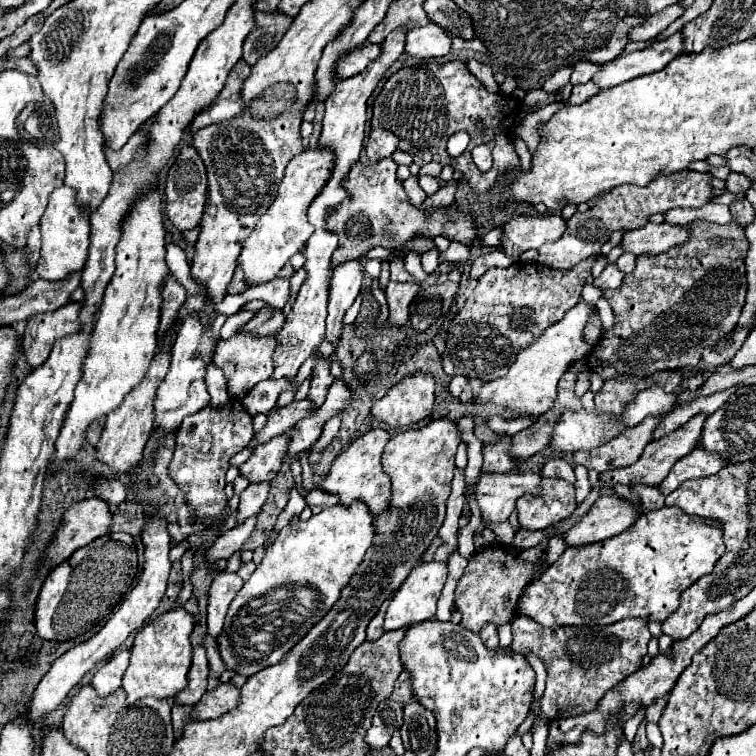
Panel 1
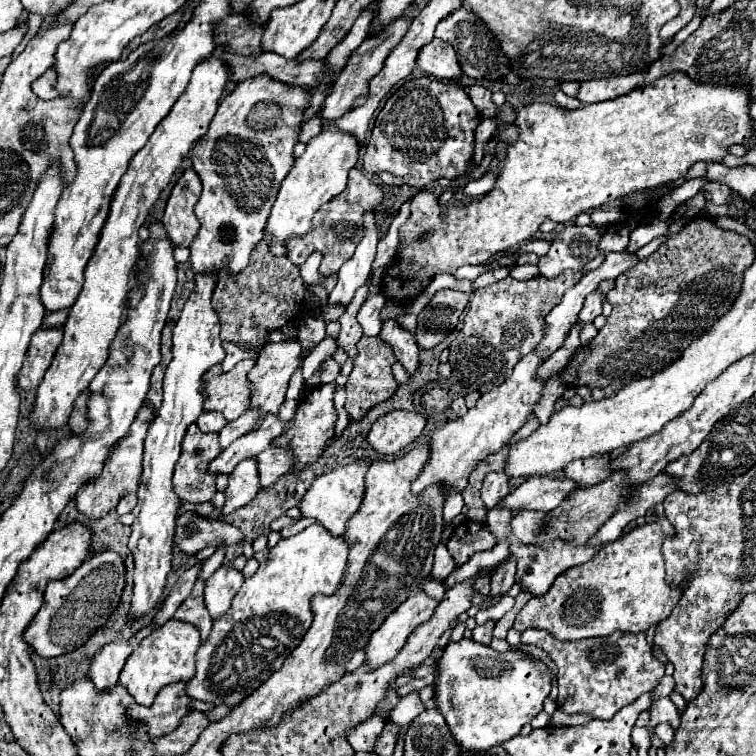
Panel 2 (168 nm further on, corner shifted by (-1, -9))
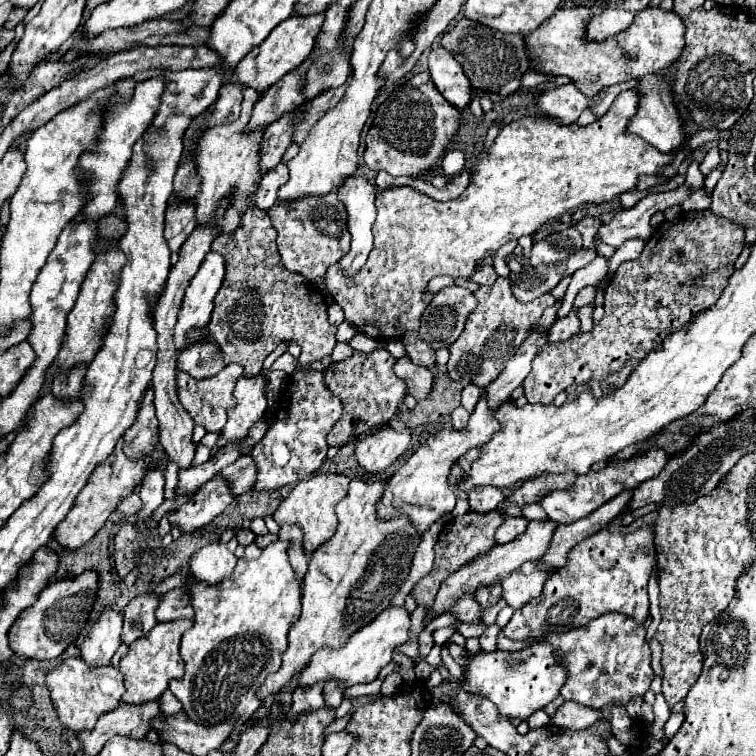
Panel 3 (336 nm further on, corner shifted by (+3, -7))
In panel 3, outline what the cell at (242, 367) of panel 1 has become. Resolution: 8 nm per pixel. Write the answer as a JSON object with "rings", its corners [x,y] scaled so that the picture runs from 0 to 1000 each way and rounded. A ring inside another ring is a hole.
{"rings":[[[312,480],[299,483],[286,499],[278,501],[257,501],[251,496],[246,496],[243,491],[235,491],[233,504],[235,504],[235,528],[243,536],[243,541],[254,549],[254,554],[262,562],[270,562],[272,570],[294,570],[294,565],[299,562],[299,544],[304,538],[310,538],[310,507],[315,504],[315,499],[320,496],[320,485]]]}

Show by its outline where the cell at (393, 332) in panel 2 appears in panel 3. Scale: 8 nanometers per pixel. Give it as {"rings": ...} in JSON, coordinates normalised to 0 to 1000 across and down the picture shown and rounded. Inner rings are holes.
{"rings":[[[534,470],[529,475],[524,475],[521,480],[521,493],[537,504],[540,509],[540,520],[556,530],[561,528],[569,515],[571,515],[571,493],[563,488],[563,485],[556,485],[556,483],[548,483],[542,478],[542,470]]]}

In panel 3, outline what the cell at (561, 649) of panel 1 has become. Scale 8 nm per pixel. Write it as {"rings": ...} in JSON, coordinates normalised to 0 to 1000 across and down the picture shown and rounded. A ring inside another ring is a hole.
{"rings":[[[807,811],[783,819],[780,824],[775,824],[775,829],[749,835],[749,840],[717,840],[717,845],[677,848],[661,835],[659,858],[685,861],[693,858],[693,851],[728,851],[733,856],[735,874],[751,890],[751,898],[741,914],[746,927],[762,927],[783,938],[796,938],[807,930],[828,933],[833,925],[849,922],[860,911],[865,888],[860,882],[860,856],[852,848],[852,840],[852,827],[841,827],[833,816],[823,811]]]}

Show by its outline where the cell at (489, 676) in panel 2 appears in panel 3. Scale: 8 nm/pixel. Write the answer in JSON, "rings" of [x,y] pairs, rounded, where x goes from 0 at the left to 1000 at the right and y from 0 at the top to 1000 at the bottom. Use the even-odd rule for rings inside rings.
{"rings":[[[706,851],[690,861],[632,861],[614,866],[614,911],[619,917],[640,919],[656,930],[661,946],[672,951],[698,951],[706,940],[720,938],[741,914],[749,901],[749,888],[738,882],[733,872],[733,858],[728,851]]]}

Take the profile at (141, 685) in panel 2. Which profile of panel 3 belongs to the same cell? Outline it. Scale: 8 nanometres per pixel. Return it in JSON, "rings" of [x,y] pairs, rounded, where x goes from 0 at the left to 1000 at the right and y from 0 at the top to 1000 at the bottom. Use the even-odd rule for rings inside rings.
{"rings":[[[238,819],[238,821],[225,821],[225,824],[209,824],[196,840],[180,845],[169,864],[159,872],[159,888],[164,893],[164,906],[167,917],[161,919],[164,930],[193,930],[201,925],[209,925],[220,911],[225,898],[241,898],[243,893],[243,874],[238,872],[238,845],[241,837],[249,835],[257,824],[251,819]]]}

